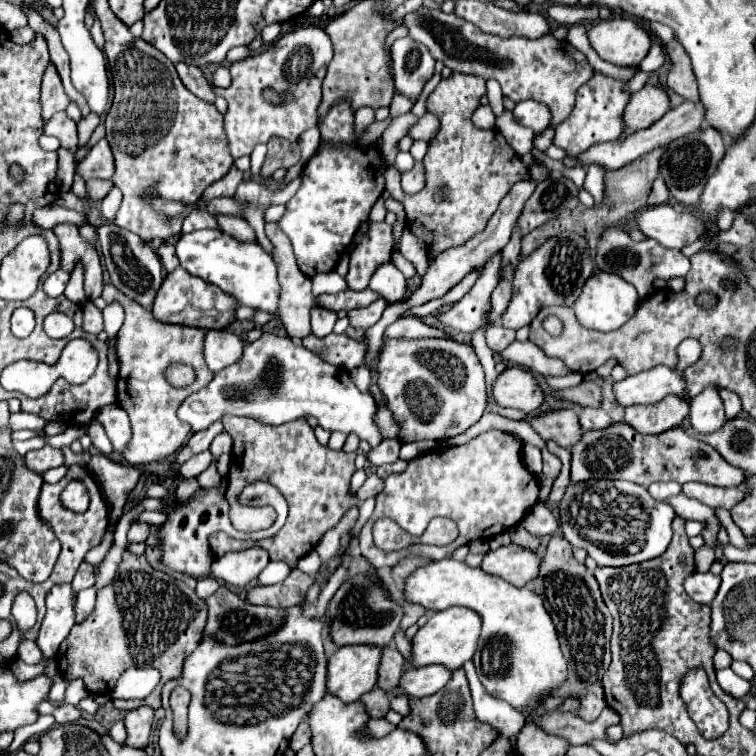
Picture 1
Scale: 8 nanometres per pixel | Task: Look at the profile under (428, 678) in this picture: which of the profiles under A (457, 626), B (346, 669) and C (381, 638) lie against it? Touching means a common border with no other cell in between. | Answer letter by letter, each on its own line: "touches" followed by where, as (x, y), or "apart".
A: touches (434, 663)
B: apart
C: apart

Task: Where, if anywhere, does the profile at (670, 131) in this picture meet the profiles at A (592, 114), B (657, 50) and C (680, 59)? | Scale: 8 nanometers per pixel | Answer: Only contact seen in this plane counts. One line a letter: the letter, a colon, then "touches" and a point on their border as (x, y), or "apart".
A: touches (598, 142)
B: apart
C: touches (692, 101)

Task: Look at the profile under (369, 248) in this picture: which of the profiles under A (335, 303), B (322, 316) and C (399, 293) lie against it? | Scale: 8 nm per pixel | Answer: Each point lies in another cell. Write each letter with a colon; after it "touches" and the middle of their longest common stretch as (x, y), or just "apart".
A: touches (357, 290)
B: apart
C: touches (374, 271)

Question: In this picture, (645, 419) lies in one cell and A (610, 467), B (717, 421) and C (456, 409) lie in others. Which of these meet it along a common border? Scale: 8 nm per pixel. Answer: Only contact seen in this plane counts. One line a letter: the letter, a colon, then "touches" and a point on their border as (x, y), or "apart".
A: touches (649, 433)
B: touches (689, 411)
C: apart

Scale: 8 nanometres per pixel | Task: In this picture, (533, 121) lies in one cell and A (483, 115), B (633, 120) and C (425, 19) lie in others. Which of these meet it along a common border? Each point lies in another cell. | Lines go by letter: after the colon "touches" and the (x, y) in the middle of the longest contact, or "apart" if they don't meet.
A: apart
B: apart
C: touches (541, 103)

